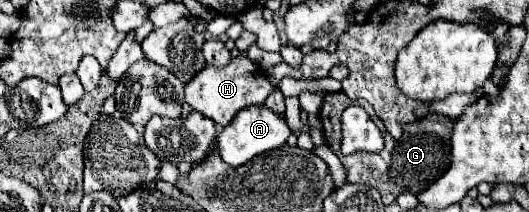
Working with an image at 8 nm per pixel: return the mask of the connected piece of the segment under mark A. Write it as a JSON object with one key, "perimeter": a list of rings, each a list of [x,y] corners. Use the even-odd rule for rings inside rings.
{"perimeter":[[[247,106],[245,110],[241,110],[241,114],[237,114],[237,118],[233,118],[233,122],[229,122],[229,126],[221,130],[221,134],[217,136],[217,150],[229,166],[241,166],[261,152],[283,146],[289,134],[291,130],[283,114],[277,114],[267,106]]]}

